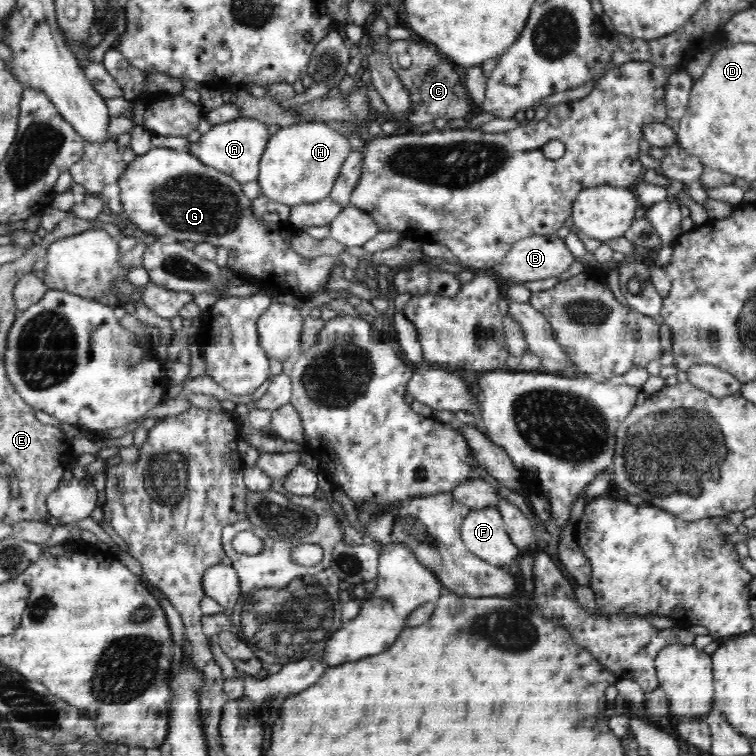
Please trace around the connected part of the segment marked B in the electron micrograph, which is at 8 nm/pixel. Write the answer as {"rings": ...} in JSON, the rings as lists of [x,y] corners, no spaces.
{"rings":[[[552,234],[551,236],[533,235],[518,240],[511,251],[498,266],[498,278],[512,280],[512,282],[528,282],[532,280],[542,280],[557,277],[570,269],[575,261],[575,257],[565,244],[565,240]]]}

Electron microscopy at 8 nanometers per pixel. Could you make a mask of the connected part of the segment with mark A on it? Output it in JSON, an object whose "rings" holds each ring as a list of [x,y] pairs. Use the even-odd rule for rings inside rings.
{"rings":[[[240,117],[232,122],[212,125],[206,134],[201,134],[198,142],[189,142],[187,150],[190,154],[200,159],[200,162],[218,169],[220,172],[229,174],[242,184],[257,180],[259,164],[263,150],[267,146],[268,125],[256,118]]]}

